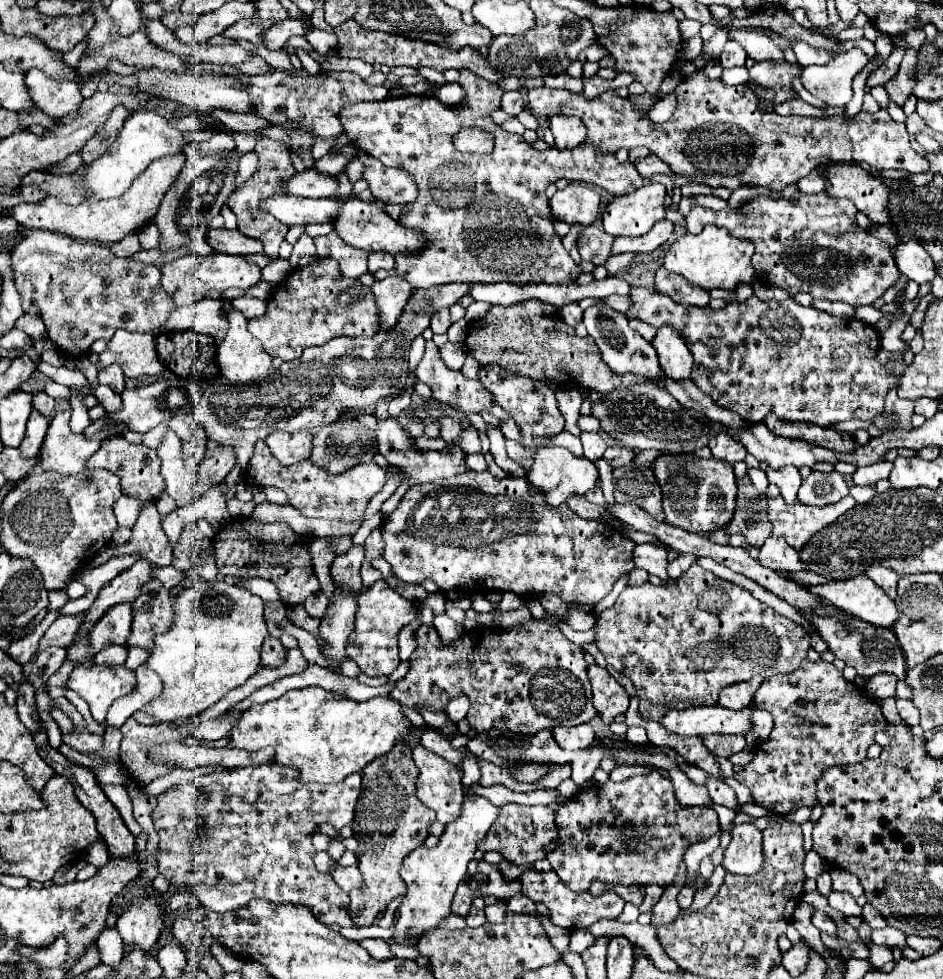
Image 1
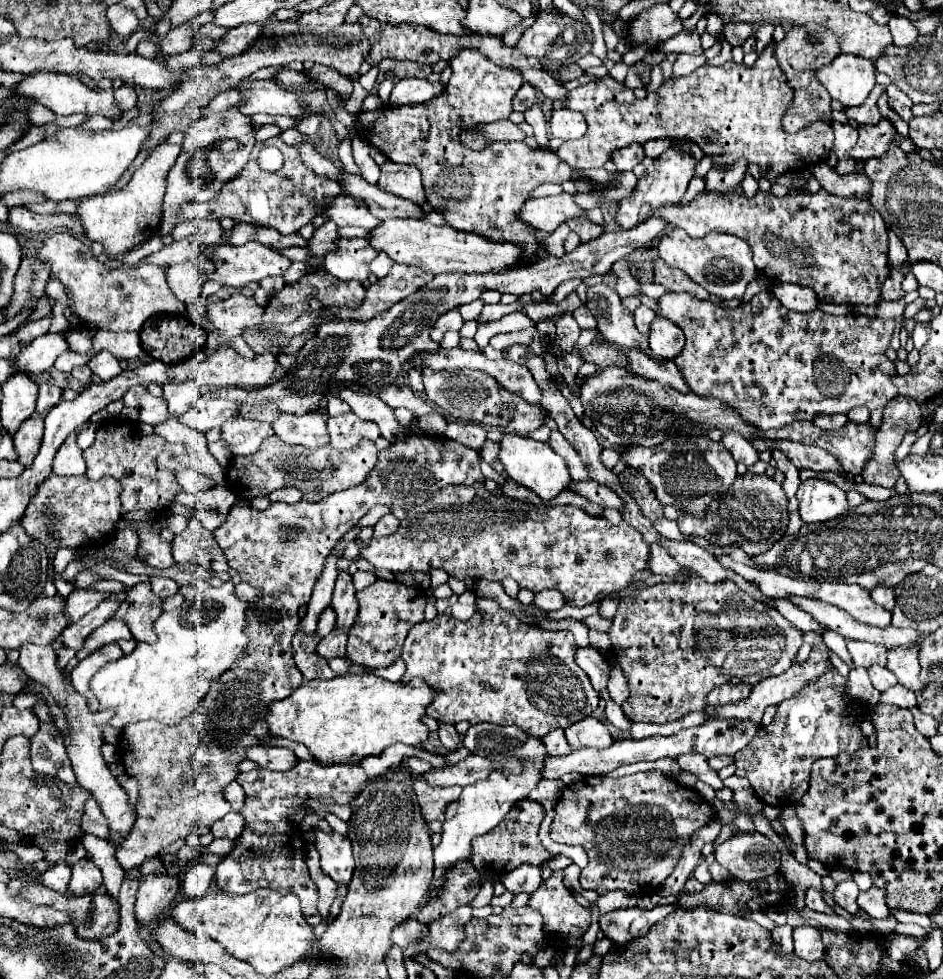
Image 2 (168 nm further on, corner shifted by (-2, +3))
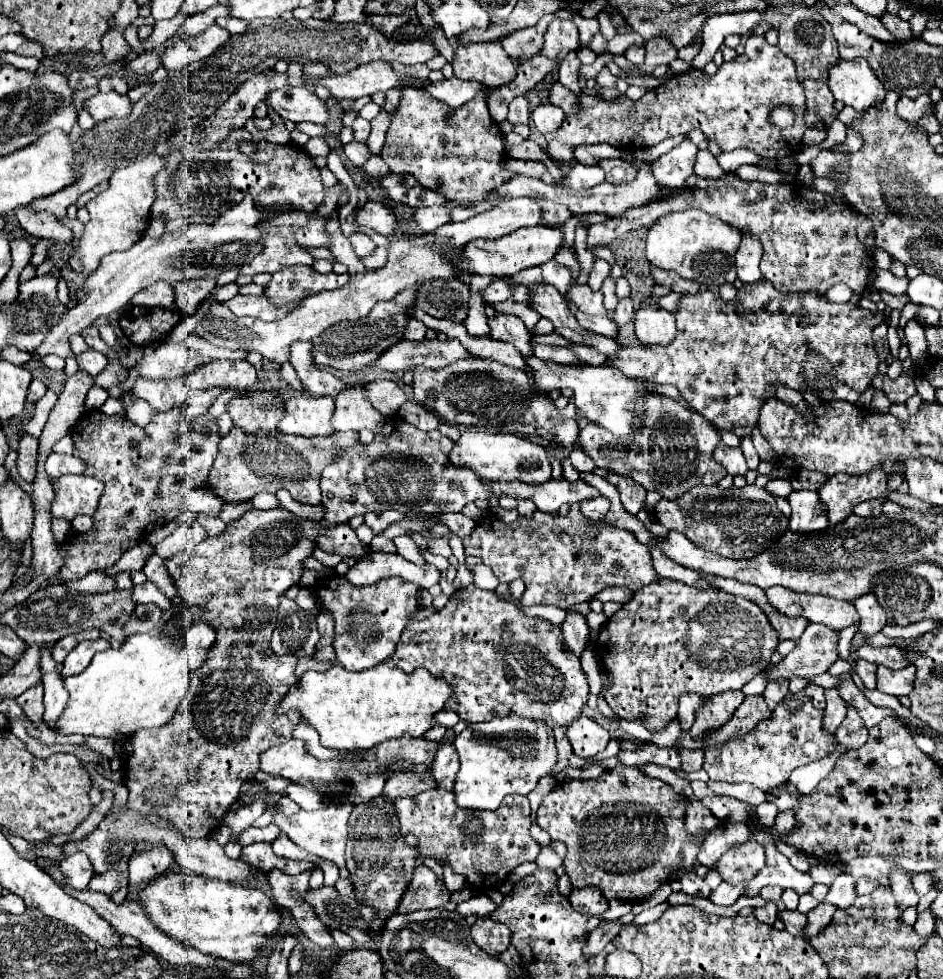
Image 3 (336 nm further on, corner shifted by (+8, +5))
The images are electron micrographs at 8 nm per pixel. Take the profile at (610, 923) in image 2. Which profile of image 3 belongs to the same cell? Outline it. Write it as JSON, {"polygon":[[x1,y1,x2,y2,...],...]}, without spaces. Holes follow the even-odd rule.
{"polygon":[[584,887,584,889,572,889,570,893,570,903,576,911,596,917,608,911,608,901,604,899,604,895,600,895,600,891,592,891,592,887]]}

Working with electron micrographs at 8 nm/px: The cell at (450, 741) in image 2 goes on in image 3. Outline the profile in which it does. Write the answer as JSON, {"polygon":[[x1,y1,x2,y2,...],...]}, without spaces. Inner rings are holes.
{"polygon":[[442,743,438,747,438,753,436,753,434,765,432,765,434,777,438,779,440,787,452,791,452,783,454,783,458,767,460,767,460,763,458,763,458,755,456,755,454,745,452,743]]}

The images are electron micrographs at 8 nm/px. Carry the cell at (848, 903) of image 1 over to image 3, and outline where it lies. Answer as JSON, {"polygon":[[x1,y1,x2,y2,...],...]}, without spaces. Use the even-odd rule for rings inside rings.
{"polygon":[[840,873,834,879,834,883,832,883,832,887,830,887,828,895,826,895,826,901,836,905,838,909,848,909,854,903,854,899,856,899,856,889,854,889,852,875]]}

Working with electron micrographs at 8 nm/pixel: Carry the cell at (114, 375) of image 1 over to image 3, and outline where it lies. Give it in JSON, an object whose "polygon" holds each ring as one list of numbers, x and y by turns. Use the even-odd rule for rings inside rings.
{"polygon":[[88,349,88,351,80,353,80,355,76,355,76,361,78,361,78,367,80,367,82,371,90,373,92,377,98,375,98,373,102,373,104,367,108,365,108,359,104,357,104,353,94,351,94,349]]}

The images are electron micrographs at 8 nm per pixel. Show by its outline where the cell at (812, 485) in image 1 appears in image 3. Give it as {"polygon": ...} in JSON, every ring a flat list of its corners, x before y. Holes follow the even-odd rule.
{"polygon":[[792,491,788,495,792,505,790,529,800,533,822,531,828,527,828,511,816,491]]}

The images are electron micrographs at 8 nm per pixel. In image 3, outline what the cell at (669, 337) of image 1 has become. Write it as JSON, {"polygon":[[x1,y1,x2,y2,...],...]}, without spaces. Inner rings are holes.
{"polygon":[[646,305,634,317,636,337,642,345,668,345,676,337,676,317,656,305]]}

